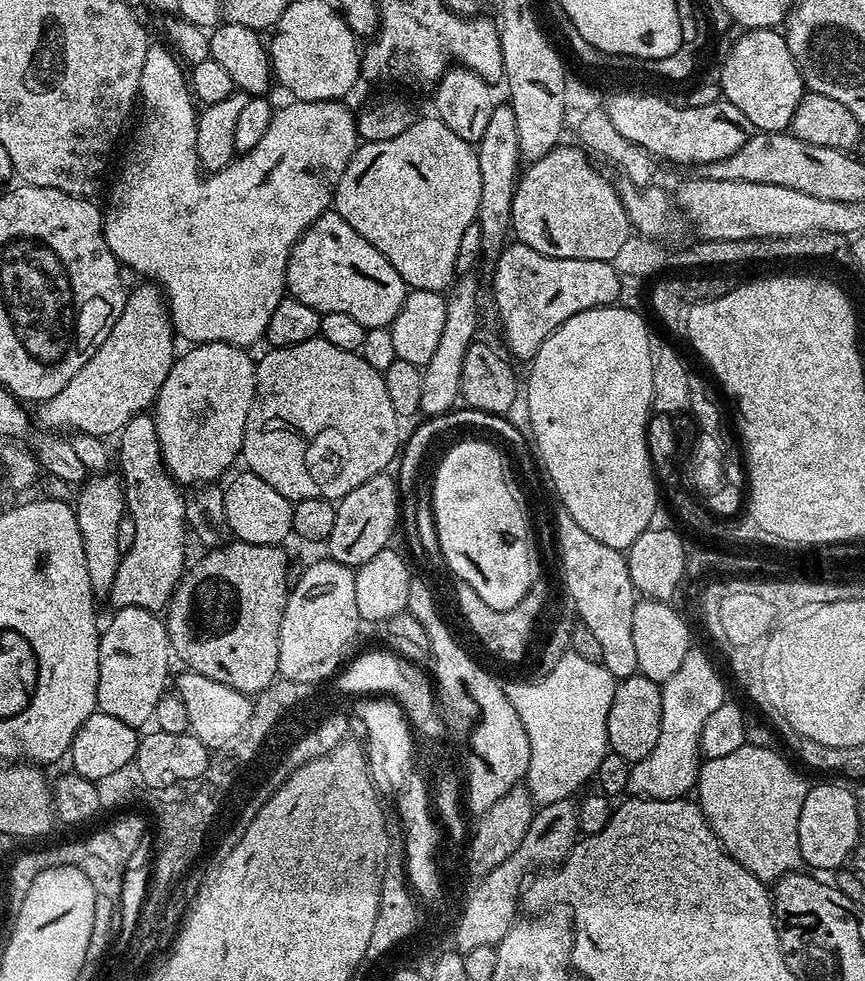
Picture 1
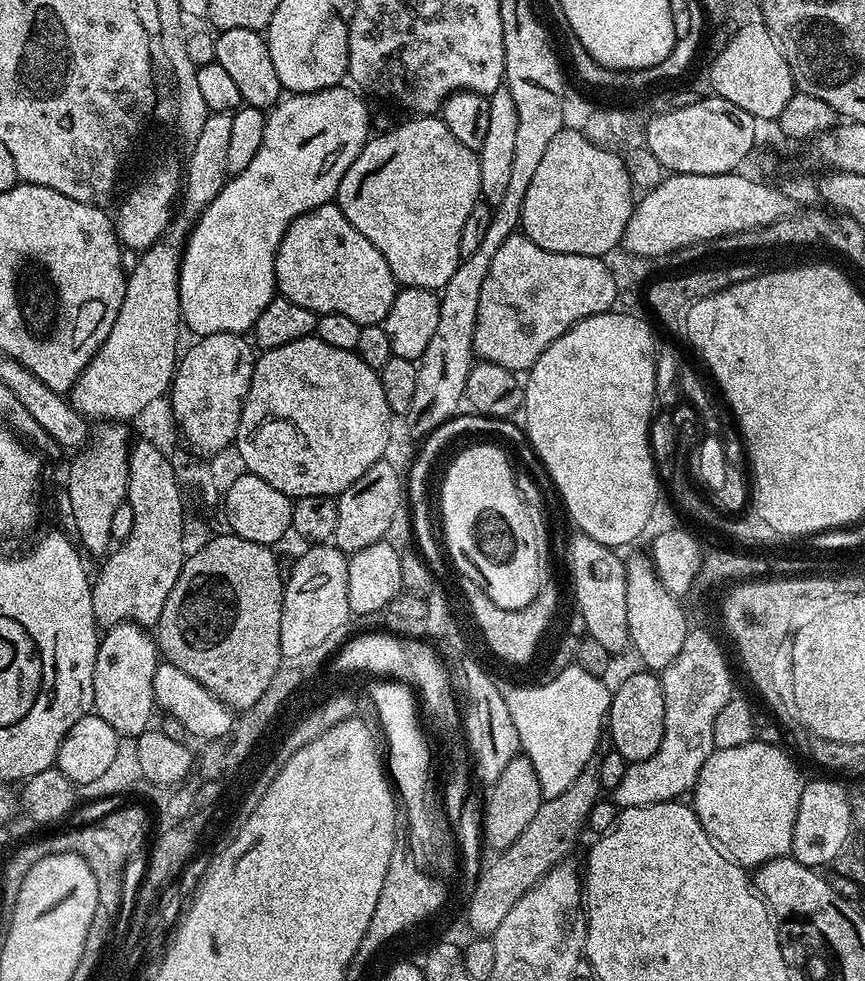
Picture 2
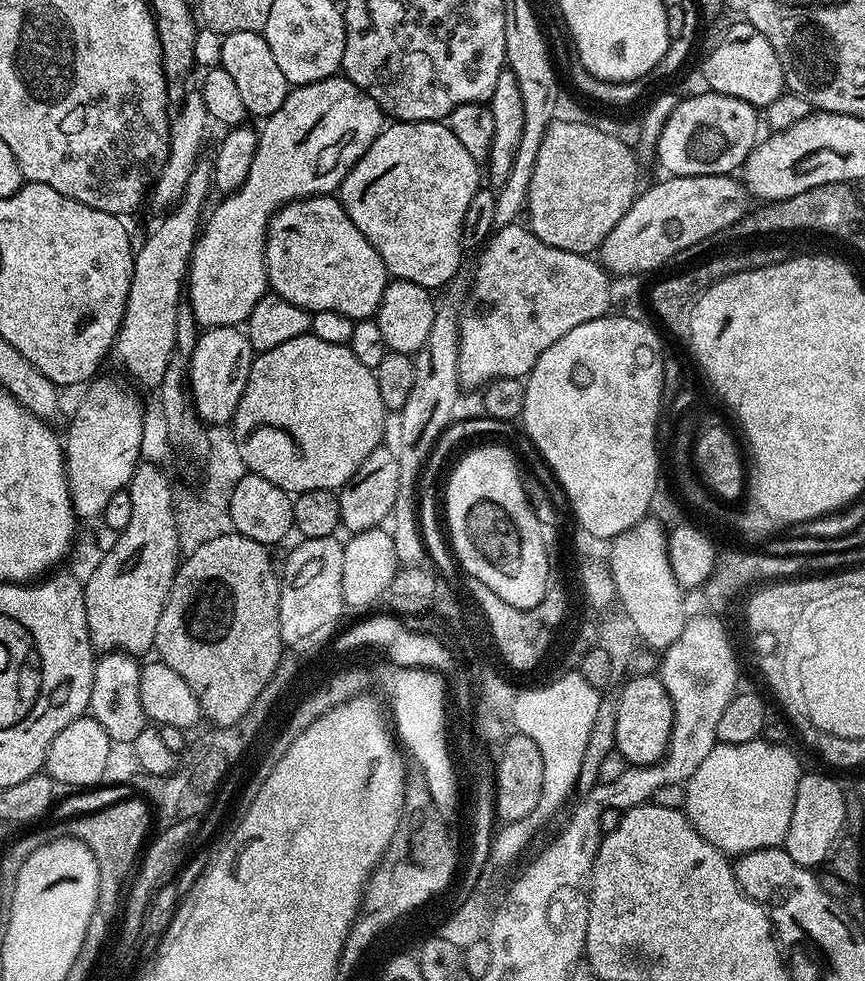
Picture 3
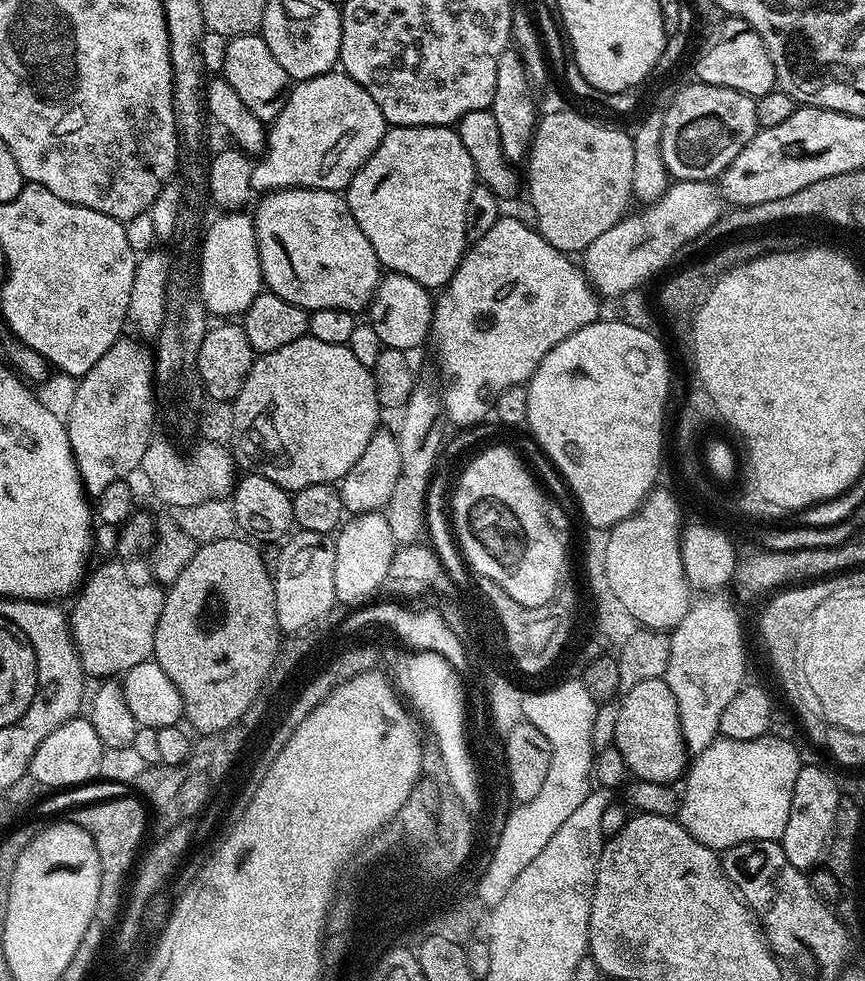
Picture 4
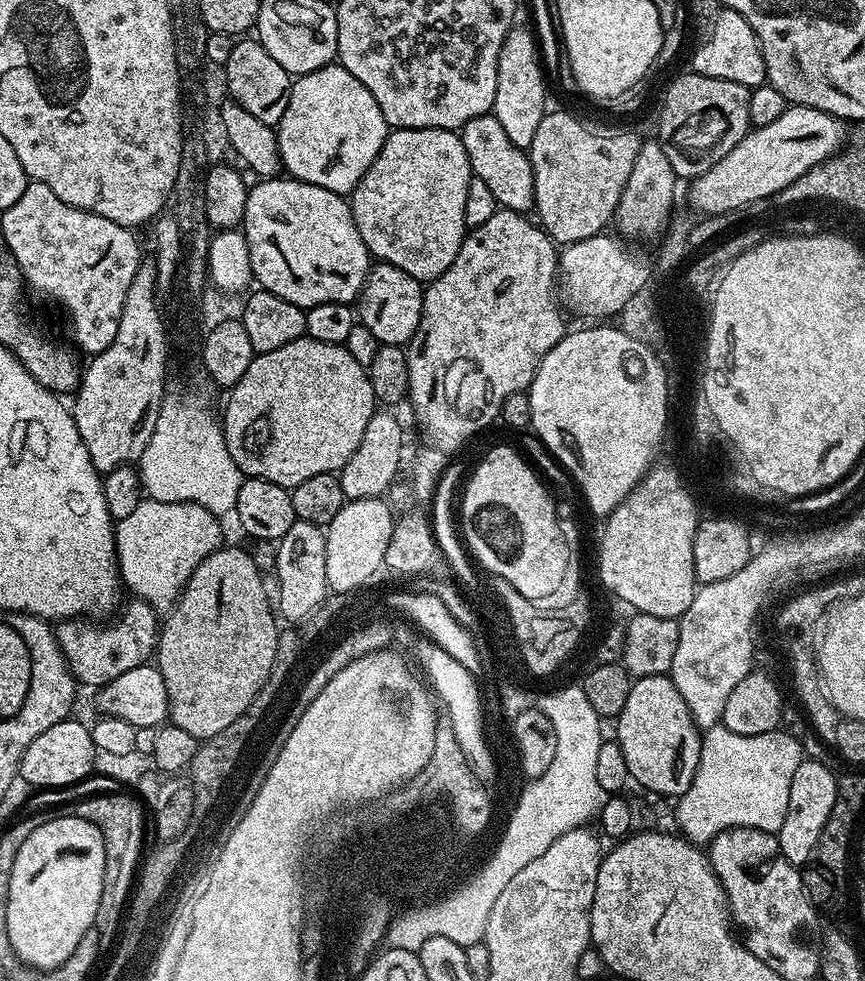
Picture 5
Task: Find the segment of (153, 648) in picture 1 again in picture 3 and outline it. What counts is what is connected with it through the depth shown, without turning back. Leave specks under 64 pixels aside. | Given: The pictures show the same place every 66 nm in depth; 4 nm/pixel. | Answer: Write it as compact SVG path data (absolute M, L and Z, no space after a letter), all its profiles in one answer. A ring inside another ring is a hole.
M106 652L96 660L94 682L90 690L88 707L92 719L106 730L106 734L114 744L118 742L134 742L138 734L146 727L146 717L142 698L140 697L140 674L142 664L135 655L127 652Z

